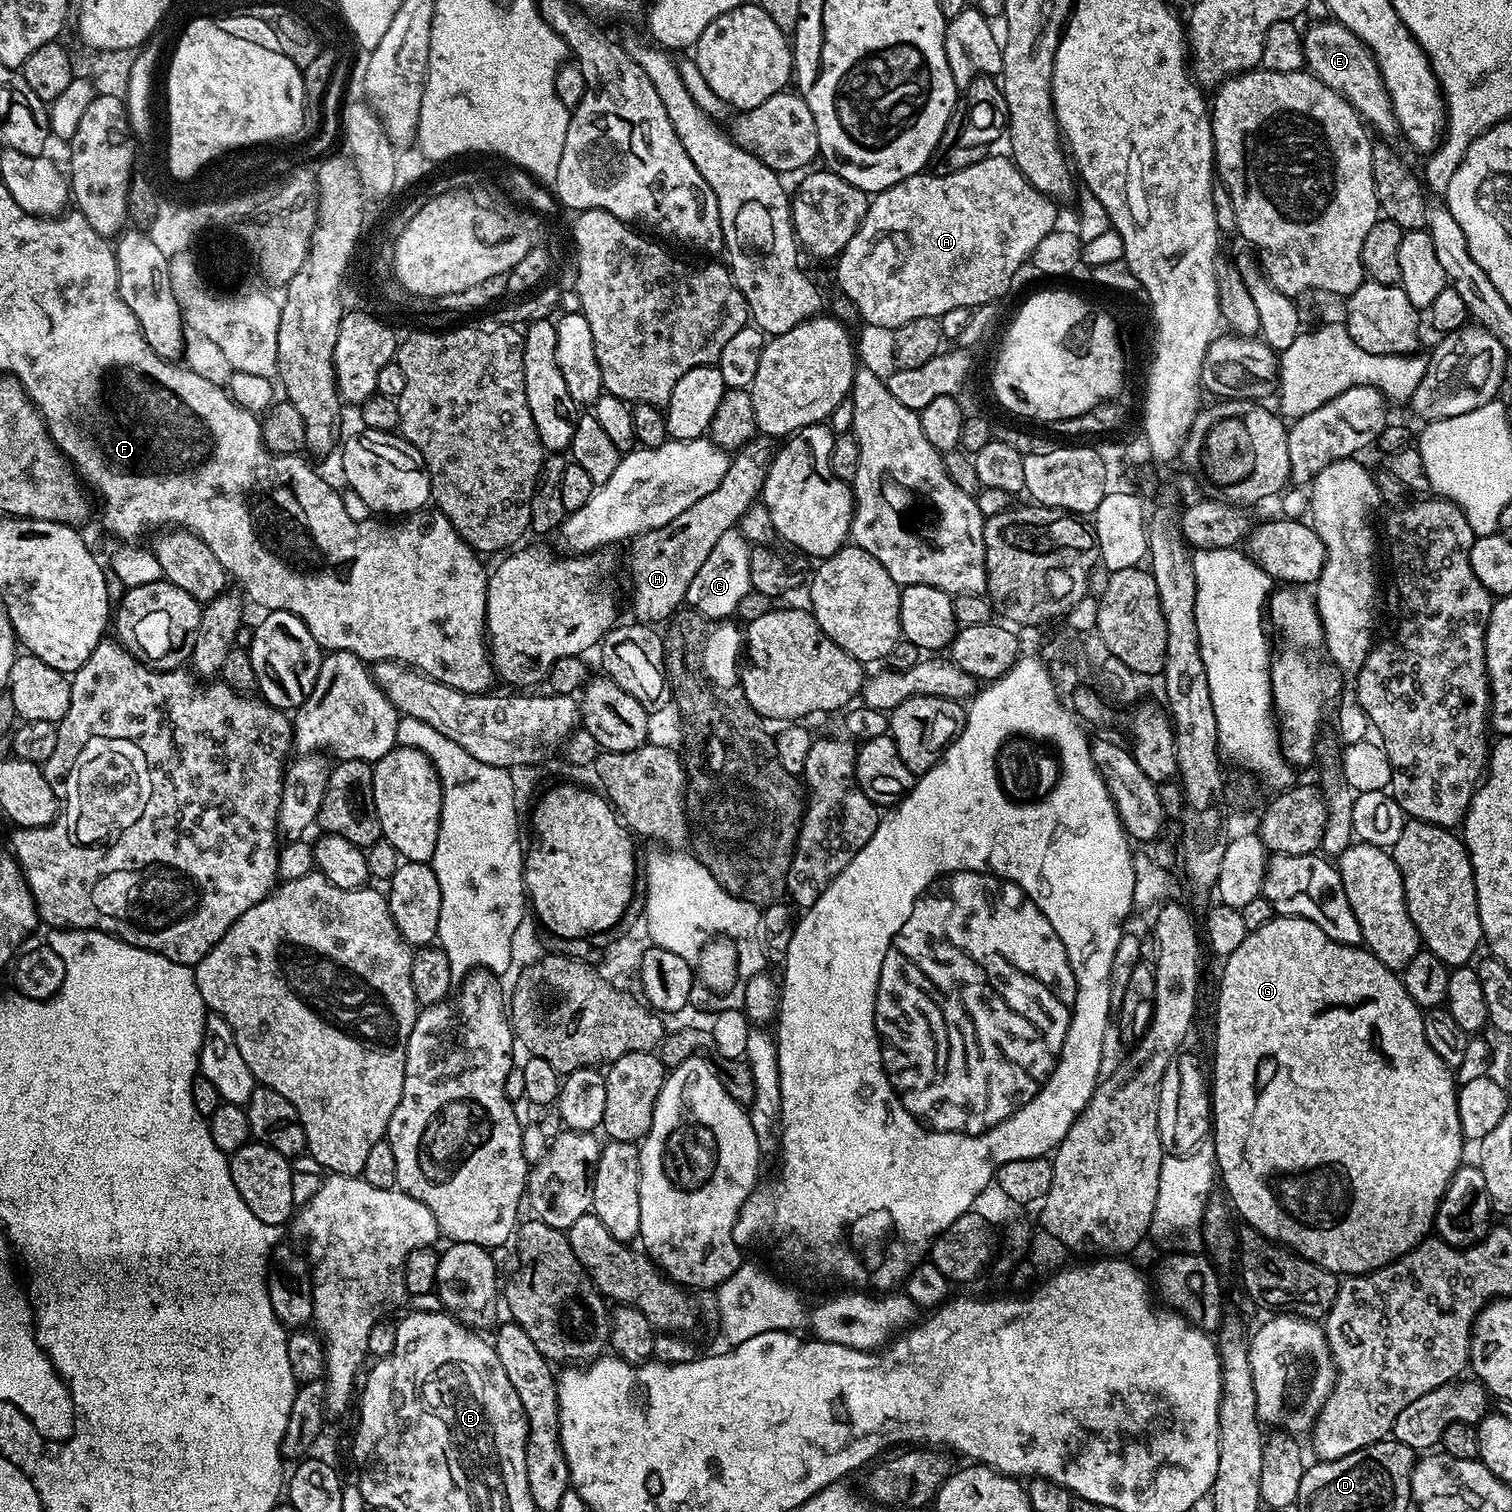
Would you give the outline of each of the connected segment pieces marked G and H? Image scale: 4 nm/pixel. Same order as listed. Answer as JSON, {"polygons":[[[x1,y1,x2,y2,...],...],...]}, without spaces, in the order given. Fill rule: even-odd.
{"polygons":[[[1273,915,1270,922,1251,929,1242,944,1226,957,1223,964,1224,973,1220,976,1220,993,1216,996,1216,1057,1212,1060,1212,1072,1210,1068,1210,1099,1212,1101,1210,1140,1214,1145,1218,1176,1219,1179,1224,1179,1224,1188,1228,1191,1229,1196,1227,1199,1230,1201,1235,1215,1237,1217,1240,1215,1247,1227,1262,1233,1266,1239,1275,1240,1277,1244,1291,1248,1296,1255,1305,1256,1306,1259,1313,1260,1318,1266,1337,1274,1372,1272,1375,1268,1384,1268,1393,1260,1401,1259,1433,1231,1440,1199,1444,1197,1448,1183,1452,1181,1454,1174,1466,1160,1466,1156,1464,1156,1466,1141,1460,1125,1460,1114,1456,1100,1458,1097,1457,1077,1454,1075,1453,1069,1435,1053,1434,1046,1427,1041,1424,1029,1425,1013,1414,1002,1414,998,1410,998,1403,979,1393,969,1384,965,1374,953,1369,952,1367,947,1344,945,1342,942,1335,941,1333,938,1327,937,1312,920,1307,920,1304,917]],[[764,438,749,442,729,459,722,482,718,482,706,498,698,498,690,510,682,510,682,514,666,526,644,532,627,545,628,576,632,579,632,612,637,621,667,621,685,603,687,588,694,574,701,569,702,562,710,555,710,550,714,549,715,542,726,531,739,525,742,514,746,514,748,507,757,503,763,493,764,478,774,455,774,448,767,443,771,444]]]}

